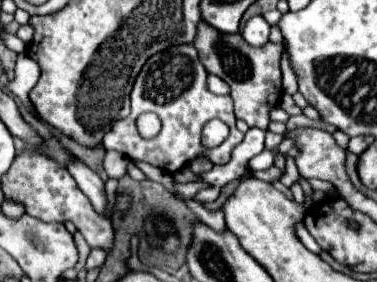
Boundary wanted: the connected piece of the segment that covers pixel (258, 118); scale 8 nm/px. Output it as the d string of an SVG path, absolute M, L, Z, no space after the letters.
M206 22L200 24L198 36L194 40L194 48L198 50L200 62L210 74L220 76L224 82L230 84L230 96L234 100L236 118L244 120L249 127L264 128L268 126L270 118L268 112L280 102L282 98L282 70L280 58L284 52L282 44L264 44L254 48L244 44L240 34L220 34L212 26L208 28Z

